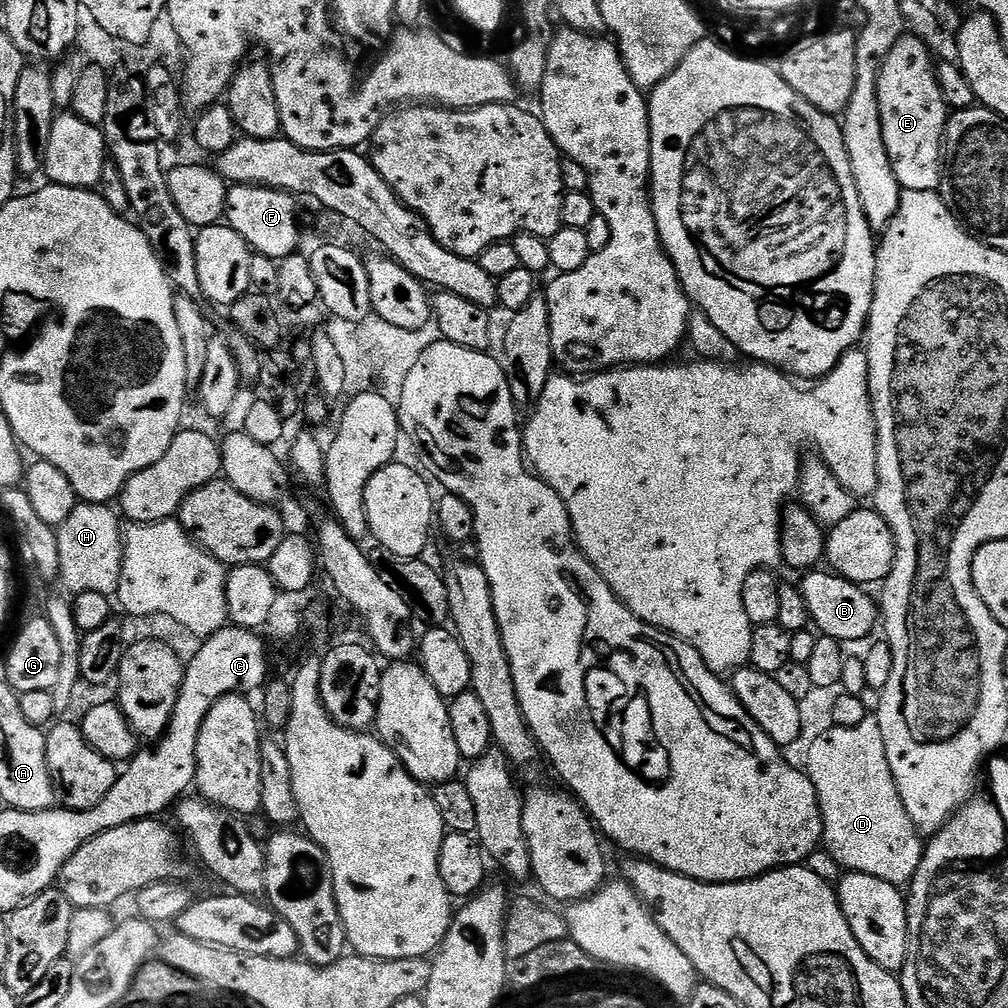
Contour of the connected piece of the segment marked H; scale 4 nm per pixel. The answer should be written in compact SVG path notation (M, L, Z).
M77 503L70 518L56 528L60 558L58 580L69 588L69 593L89 592L112 598L120 591L124 565L124 528L121 517L110 509L108 504Z

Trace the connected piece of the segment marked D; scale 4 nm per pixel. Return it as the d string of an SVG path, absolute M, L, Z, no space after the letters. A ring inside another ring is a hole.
M869 718L859 726L832 726L829 729L828 745L810 749L806 765L820 803L824 823L823 847L837 860L841 869L870 874L870 878L882 878L882 882L897 886L911 885L926 844L914 822L910 822L910 814L906 814L906 806L902 806L894 774L890 774L890 762L886 762L886 746L882 742L882 726L878 726L875 718Z

